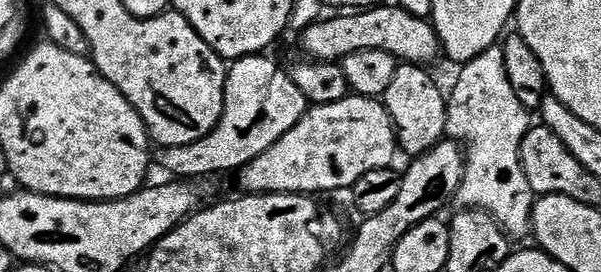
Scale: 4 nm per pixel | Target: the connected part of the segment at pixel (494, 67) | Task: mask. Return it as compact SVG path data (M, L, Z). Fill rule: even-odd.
M501 45L488 47L480 56L465 63L461 74L455 80L454 87L448 90L448 105L446 108L447 139L453 140L464 147L466 156L466 176L458 189L456 199L459 207L468 210L484 210L501 223L503 230L511 239L529 239L534 221L534 204L536 195L528 184L528 176L524 176L524 168L520 160L520 148L524 136L532 125L531 111L524 108L520 99L509 83L504 67L504 52Z

